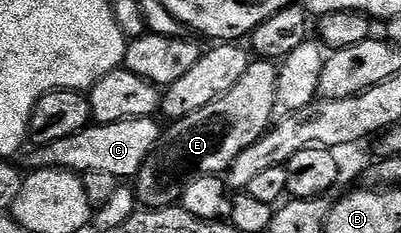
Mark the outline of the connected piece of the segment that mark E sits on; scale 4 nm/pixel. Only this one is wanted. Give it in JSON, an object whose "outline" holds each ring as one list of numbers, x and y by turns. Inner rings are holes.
{"outline":[[256,58,229,93,221,93,221,97,197,109,197,113,174,120,168,126,171,128,160,134,159,144,134,177,133,186,140,204,147,209,170,207,182,200,187,183,198,175,222,176,232,161,272,126,278,76,279,69,274,62]]}

